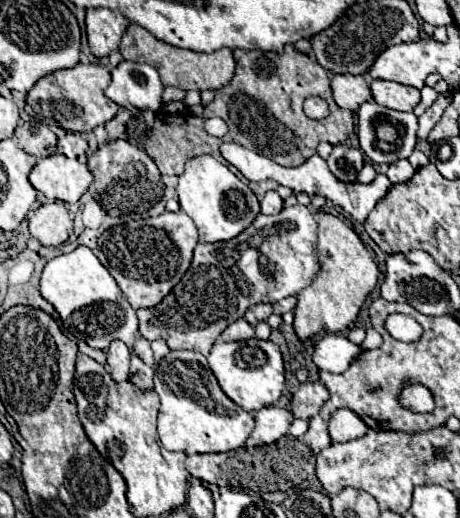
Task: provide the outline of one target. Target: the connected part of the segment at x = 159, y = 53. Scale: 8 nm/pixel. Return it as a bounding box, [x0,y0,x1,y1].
[120,24,236,92]

